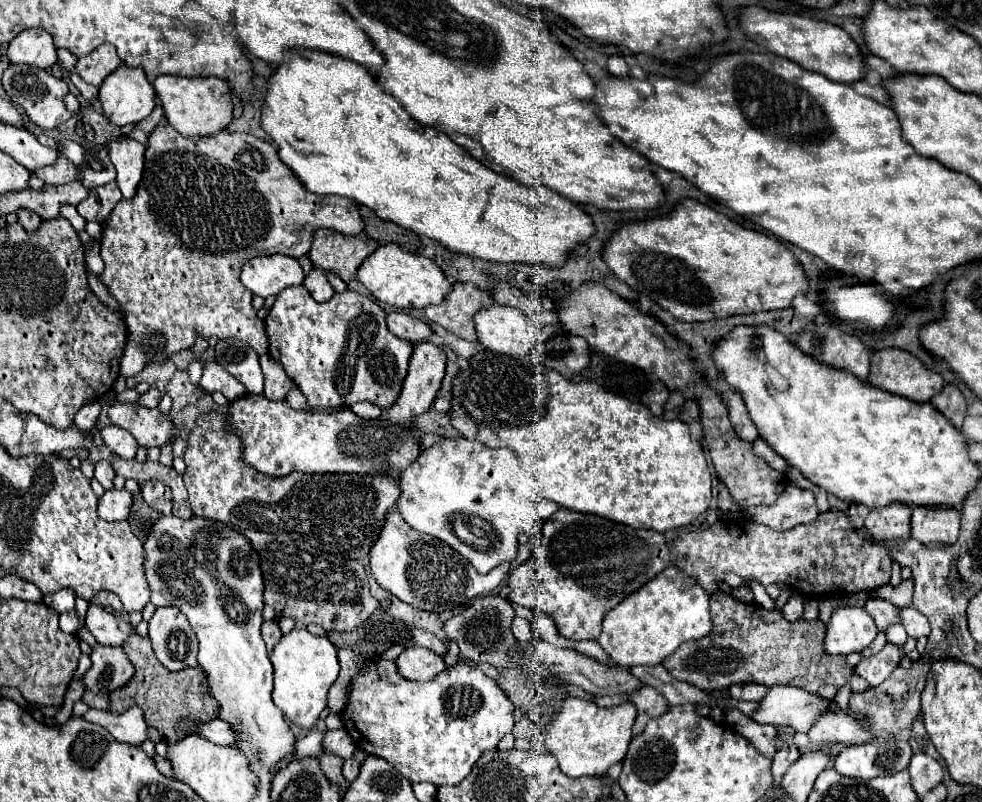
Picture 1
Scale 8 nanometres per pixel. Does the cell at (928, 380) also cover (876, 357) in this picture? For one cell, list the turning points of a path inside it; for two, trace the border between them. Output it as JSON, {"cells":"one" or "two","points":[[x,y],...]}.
{"cells":"one","points":[[904,358]]}

